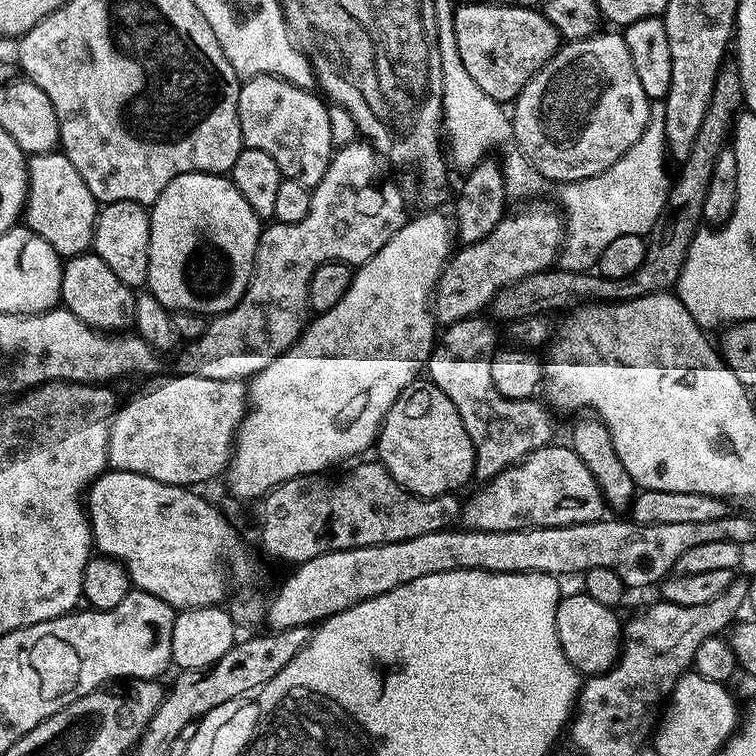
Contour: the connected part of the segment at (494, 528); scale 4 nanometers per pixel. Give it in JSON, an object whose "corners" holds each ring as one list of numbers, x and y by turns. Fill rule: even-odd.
{"corners":[[553,442,545,448,534,450,525,460,502,470,495,478,480,486,473,494,472,501,465,506,462,520,474,532,510,532,523,528,553,528,594,522,601,519,605,512,604,493,601,492,598,482,594,482,594,474,586,470,586,462,578,458,571,446,564,445,563,448,559,442]]}

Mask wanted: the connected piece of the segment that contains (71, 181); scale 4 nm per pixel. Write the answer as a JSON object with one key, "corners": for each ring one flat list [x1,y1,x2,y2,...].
{"corners":[[63,151,37,152,28,160,28,200,24,204,22,220,30,231,46,238,46,242,54,246,59,256,80,256,92,248,97,211,98,201,90,194,86,182,82,182,82,174,74,170,74,162,70,162,70,158]]}

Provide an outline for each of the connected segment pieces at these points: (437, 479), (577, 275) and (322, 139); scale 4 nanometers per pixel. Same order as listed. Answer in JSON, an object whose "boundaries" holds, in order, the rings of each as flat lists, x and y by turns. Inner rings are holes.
{"boundaries":[[[417,379,396,399,394,406,385,414,380,424,380,433,374,443,375,451,380,451,379,463,413,496,427,498,430,496,447,497,448,492,460,488,476,471,476,455,462,426,454,402,438,390,438,386,427,379]],[[725,63,716,74,710,106,706,110,706,118,702,118,702,130,698,130,698,138,694,138,694,146,690,146,687,159,679,165,680,173,677,176,675,173,671,181,664,215,648,233,646,258,642,258,642,266,638,266,634,274,626,274,626,278,606,278,592,270,571,272,553,266,545,272,530,274,501,290,490,305,490,313,492,312,493,316,491,319,511,322,530,316,553,314,552,312,567,313,581,306,622,304,626,300,637,300,643,296,653,296,655,292,675,289,676,279,679,278,682,266,686,262,692,239,702,227,702,202,710,186,710,174,714,174,714,162,718,162,718,154,729,143,734,121,743,104,744,91,740,71,735,63]],[[249,76,240,85,238,122,243,147,270,154,270,158,278,162,278,170,283,179,302,182,302,186,306,186,309,190,316,188,318,182,322,182,322,174,326,174,332,161,334,137,329,105,315,91,294,86,280,76]]]}

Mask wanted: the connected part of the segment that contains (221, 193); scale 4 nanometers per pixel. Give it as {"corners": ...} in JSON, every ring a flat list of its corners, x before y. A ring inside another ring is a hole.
{"corners":[[214,172,182,174,170,181,162,190,162,194,158,194,158,198,150,205,148,221,150,222,150,266,148,267,146,288,150,295,158,298,158,302,162,302,162,306,172,312,198,312,209,318,218,316,222,312,229,312,242,298,242,294,248,289,248,284,252,280,252,267,262,231,261,217,256,216,254,210,250,210,250,202,246,202,246,198,242,198,238,186,234,186,232,179,227,175]]}

